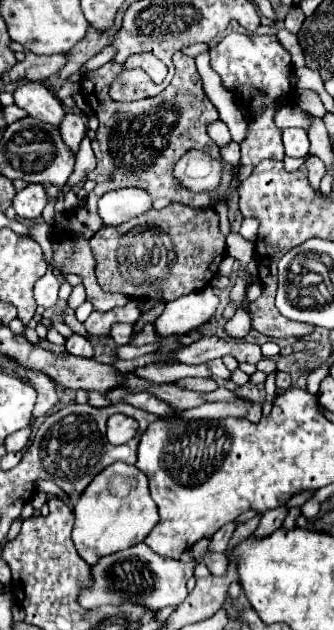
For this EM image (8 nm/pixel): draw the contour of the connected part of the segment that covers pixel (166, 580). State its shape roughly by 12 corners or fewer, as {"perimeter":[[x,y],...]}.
{"perimeter":[[145,544],[105,556],[83,608],[131,600],[151,610],[187,598],[199,560]]}

